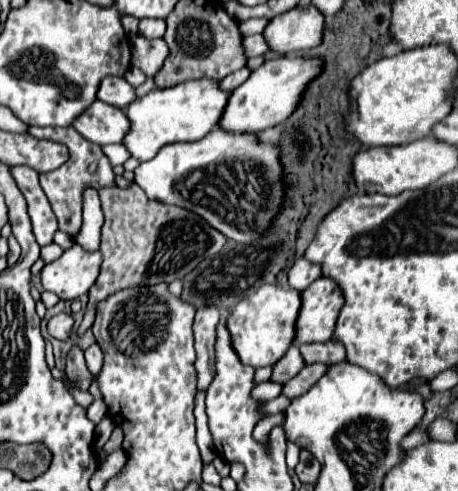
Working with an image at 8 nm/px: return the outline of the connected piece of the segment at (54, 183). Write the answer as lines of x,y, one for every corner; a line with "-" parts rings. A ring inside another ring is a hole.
72,126
68,128
28,128
28,132
34,136
34,138
44,138
44,140
54,140
54,142
60,142
64,146
68,146
68,160
52,170
52,172
46,172
46,174
40,174
40,186
44,190
44,194
48,196
48,202
52,204
52,210
58,218
58,228
70,236
76,234
76,230
80,230
80,222
82,222
82,214
80,214
80,190
84,186
96,186
96,188
102,188
102,186
112,186
114,184
114,172
112,172
112,166
108,162
108,158
104,156
102,148
88,142
84,136
76,134
76,130

